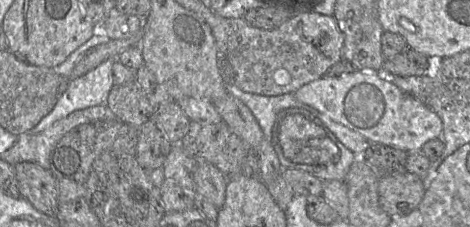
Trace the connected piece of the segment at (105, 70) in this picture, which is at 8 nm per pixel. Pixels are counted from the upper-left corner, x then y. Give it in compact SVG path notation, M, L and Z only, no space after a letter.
M110 58L83 76L71 79L53 109L28 132L39 133L73 111L106 105L109 92L114 86L113 64L116 60Z

